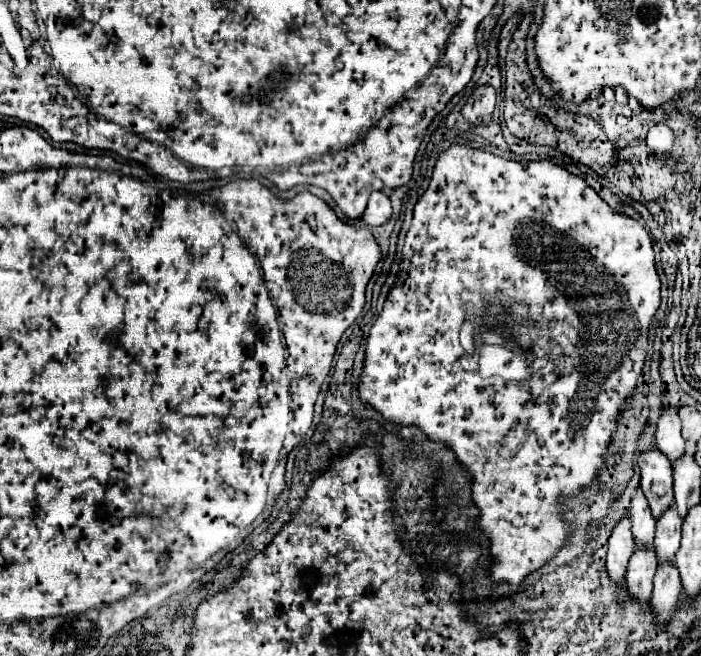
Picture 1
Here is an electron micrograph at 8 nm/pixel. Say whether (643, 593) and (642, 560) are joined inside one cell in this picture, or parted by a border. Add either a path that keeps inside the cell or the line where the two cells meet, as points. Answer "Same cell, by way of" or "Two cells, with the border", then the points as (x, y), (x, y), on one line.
Same cell, by way of (644, 577)

